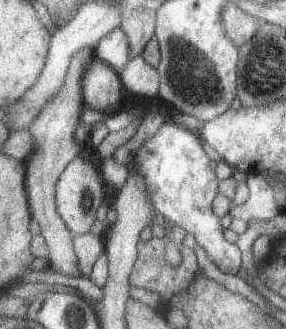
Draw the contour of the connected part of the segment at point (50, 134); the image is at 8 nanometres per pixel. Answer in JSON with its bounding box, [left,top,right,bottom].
[27,48,97,277]

